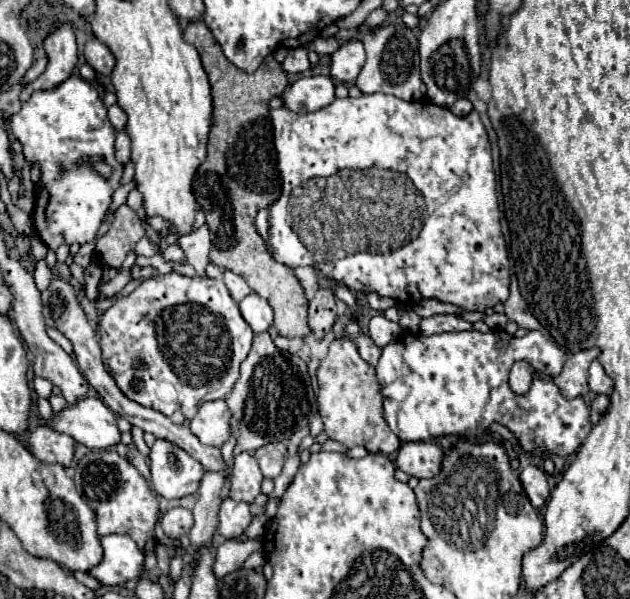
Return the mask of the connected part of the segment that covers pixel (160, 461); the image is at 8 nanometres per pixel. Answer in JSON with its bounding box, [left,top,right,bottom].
[150,439,206,499]

